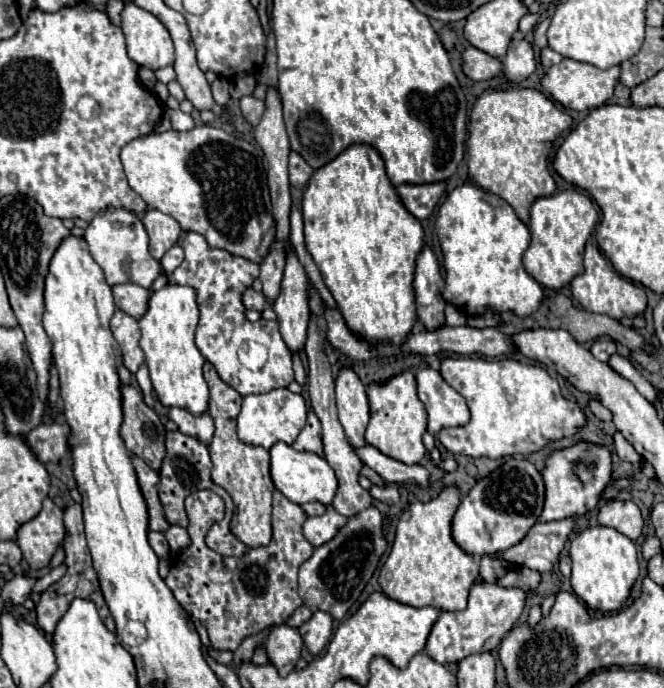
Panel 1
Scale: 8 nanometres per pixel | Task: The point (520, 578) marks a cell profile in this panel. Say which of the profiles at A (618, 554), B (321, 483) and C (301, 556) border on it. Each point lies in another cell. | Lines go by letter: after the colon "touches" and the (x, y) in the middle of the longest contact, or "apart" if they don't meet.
A: apart
B: apart
C: apart

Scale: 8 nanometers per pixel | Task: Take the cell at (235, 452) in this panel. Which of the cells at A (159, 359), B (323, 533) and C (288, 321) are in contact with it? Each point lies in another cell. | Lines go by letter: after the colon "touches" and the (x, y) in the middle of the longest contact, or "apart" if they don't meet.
A: touches (207, 386)
B: apart
C: apart

